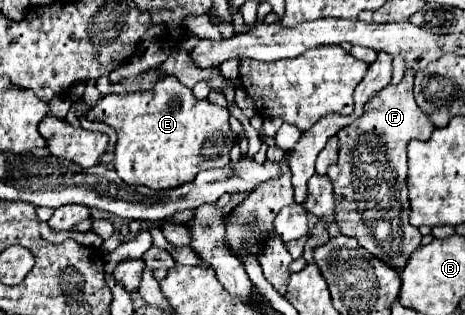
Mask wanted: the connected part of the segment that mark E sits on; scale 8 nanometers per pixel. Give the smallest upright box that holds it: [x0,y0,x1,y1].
[89,76,235,190]

